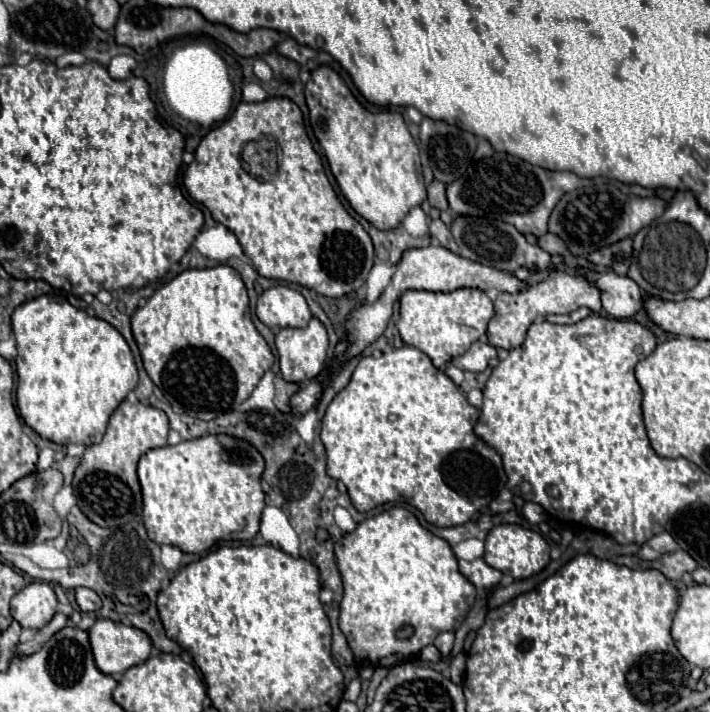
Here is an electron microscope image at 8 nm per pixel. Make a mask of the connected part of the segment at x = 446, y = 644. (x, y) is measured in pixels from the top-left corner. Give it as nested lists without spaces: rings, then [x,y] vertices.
[[[440,633],[440,635],[436,637],[434,645],[436,645],[438,651],[442,653],[442,659],[448,659],[454,645],[454,633]]]

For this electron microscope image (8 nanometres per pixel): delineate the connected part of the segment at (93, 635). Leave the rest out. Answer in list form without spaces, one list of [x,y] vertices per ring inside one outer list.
[[[96,619],[88,635],[96,667],[112,677],[122,675],[128,667],[144,663],[152,651],[146,633],[118,621]]]

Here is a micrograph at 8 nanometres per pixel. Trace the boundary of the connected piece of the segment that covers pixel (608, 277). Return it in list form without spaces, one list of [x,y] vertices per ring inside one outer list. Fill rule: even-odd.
[[[604,269],[600,273],[590,273],[590,271],[578,271],[578,273],[586,275],[586,279],[602,291],[602,307],[610,317],[614,317],[614,319],[630,319],[640,309],[644,309],[644,301],[646,301],[644,291],[630,277],[620,277],[612,269]]]

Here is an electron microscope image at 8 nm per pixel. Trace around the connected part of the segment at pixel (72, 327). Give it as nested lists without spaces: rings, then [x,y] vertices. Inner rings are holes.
[[[42,295],[12,313],[16,337],[16,405],[42,439],[56,445],[98,443],[112,411],[138,383],[134,357],[124,337],[106,321],[88,317],[62,295]]]

